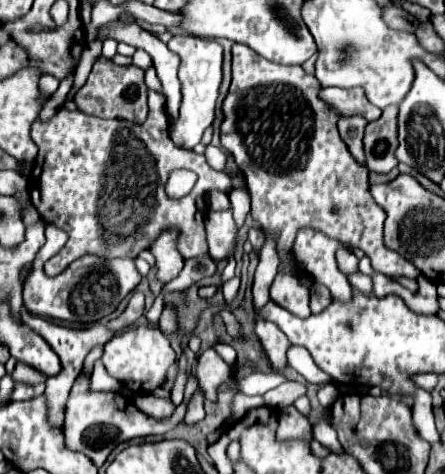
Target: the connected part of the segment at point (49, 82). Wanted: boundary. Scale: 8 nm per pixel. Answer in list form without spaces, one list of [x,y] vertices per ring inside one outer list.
[[[43,75],[41,79],[39,79],[39,91],[41,91],[41,95],[51,95],[51,93],[55,93],[57,91],[57,87],[59,87],[59,79],[55,79],[55,77],[51,77],[51,75]]]

